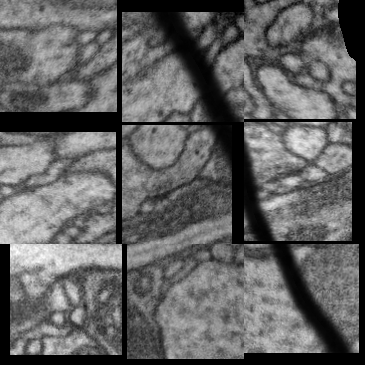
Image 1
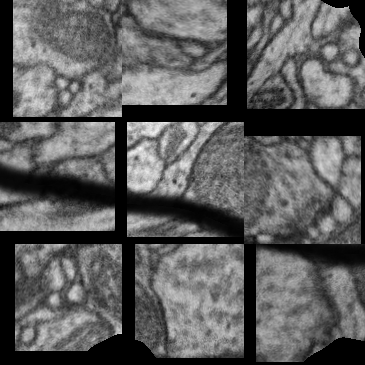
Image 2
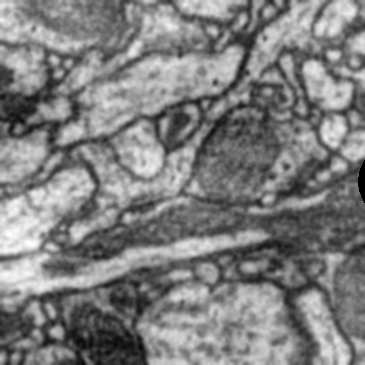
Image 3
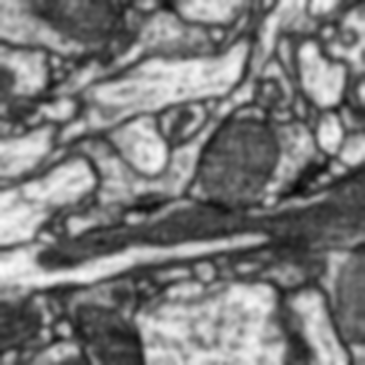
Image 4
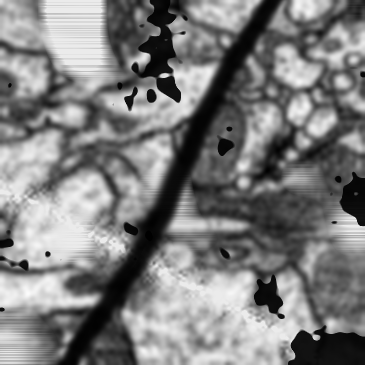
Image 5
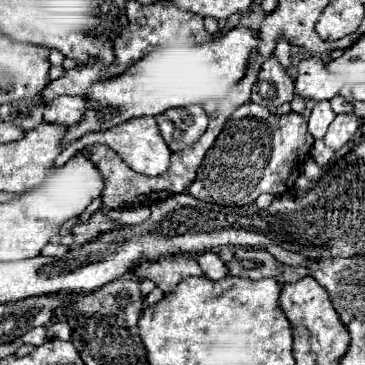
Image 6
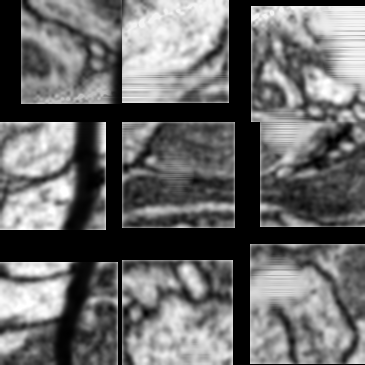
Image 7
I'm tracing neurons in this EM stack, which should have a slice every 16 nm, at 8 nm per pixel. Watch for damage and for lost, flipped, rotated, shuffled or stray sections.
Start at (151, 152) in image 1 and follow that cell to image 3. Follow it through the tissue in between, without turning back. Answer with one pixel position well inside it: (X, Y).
(138, 149)

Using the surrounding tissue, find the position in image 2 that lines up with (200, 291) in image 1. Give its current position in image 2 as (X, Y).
(193, 263)

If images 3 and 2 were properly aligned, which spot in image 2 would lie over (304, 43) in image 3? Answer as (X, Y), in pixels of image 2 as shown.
(304, 45)

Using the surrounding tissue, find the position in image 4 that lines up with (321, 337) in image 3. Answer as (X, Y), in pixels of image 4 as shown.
(318, 343)

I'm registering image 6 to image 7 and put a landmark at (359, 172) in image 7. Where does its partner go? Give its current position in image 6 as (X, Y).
(330, 207)

